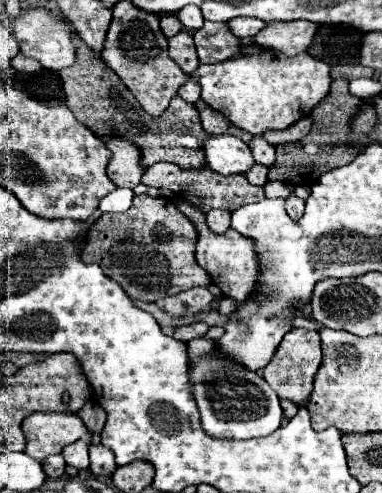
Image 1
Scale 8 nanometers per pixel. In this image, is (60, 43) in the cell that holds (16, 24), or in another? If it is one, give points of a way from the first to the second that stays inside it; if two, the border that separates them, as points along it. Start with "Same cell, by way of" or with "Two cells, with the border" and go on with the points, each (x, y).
Same cell, by way of (62, 39)

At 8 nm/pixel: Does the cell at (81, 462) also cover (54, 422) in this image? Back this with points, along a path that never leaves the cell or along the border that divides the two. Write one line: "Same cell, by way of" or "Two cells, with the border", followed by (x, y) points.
Two cells, with the border (61, 454), (62, 450), (67, 445), (75, 443), (75, 441), (78, 441), (79, 439), (82, 439), (82, 441), (85, 441), (86, 443), (90, 444)

